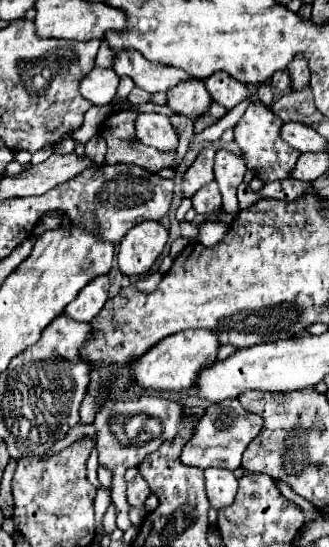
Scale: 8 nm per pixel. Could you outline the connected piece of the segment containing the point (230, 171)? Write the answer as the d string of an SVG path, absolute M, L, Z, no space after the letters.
M218 149L214 161L214 175L222 193L222 209L230 215L236 215L240 211L236 189L242 183L244 173L246 173L246 161L242 155Z

